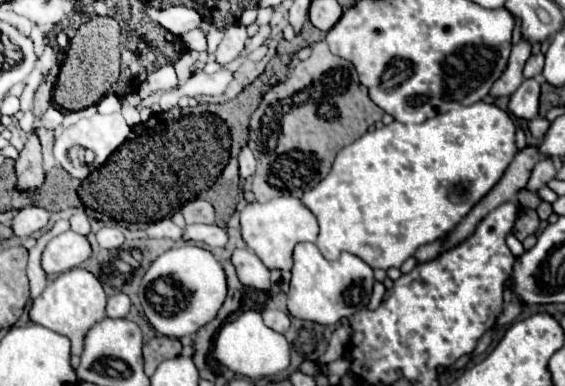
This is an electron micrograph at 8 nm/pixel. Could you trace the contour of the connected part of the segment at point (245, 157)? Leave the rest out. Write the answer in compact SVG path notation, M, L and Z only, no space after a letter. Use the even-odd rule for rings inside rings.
M243 147L241 153L239 153L239 175L243 179L247 179L253 173L255 173L255 157L253 157L253 153L251 153L249 147Z

